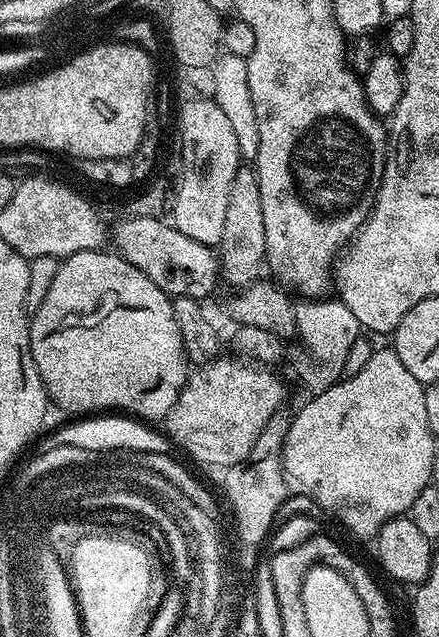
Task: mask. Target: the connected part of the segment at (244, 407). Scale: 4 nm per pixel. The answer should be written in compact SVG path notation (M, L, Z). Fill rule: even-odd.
M242 357L203 363L187 378L176 405L166 415L165 430L198 463L229 469L245 463L256 437L283 406L277 370Z

